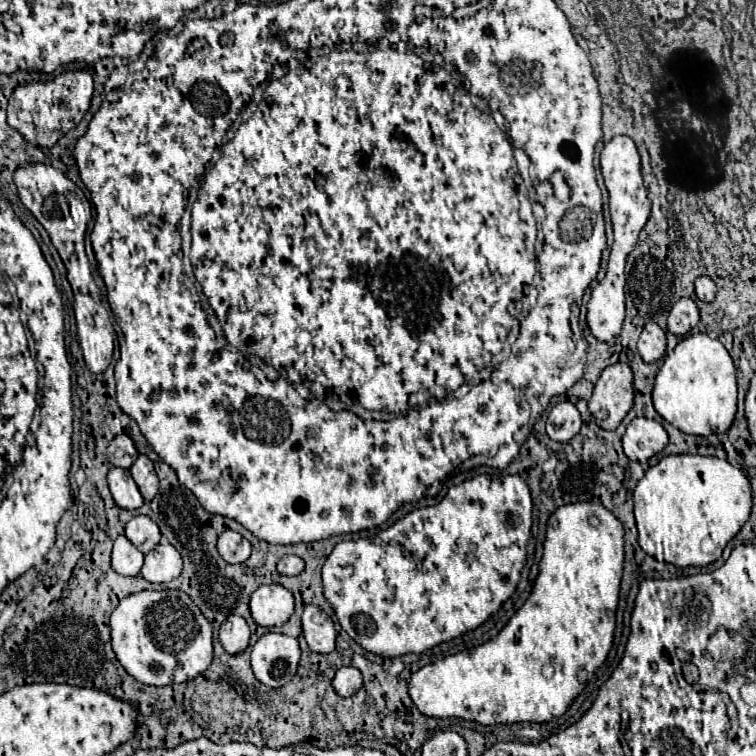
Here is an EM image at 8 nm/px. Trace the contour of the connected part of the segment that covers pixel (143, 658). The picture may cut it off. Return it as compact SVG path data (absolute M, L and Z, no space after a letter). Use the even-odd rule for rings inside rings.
M145 590L119 602L111 614L111 644L119 664L141 684L167 686L205 672L213 660L213 628L181 590Z

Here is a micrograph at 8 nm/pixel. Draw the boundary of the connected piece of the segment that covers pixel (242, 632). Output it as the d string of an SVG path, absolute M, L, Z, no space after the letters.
M229 616L219 628L219 642L227 654L239 654L249 644L249 628L241 616Z

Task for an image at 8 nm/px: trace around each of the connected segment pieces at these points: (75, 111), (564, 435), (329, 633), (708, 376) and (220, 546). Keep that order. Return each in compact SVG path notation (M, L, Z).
M67 70L47 82L27 82L17 86L9 96L7 120L9 126L21 132L21 136L39 148L51 148L55 142L75 128L87 112L93 96L93 78L89 70Z
M559 402L553 406L547 418L547 434L555 442L569 442L579 434L581 414L571 402Z
M305 606L301 622L303 622L303 636L311 652L329 654L335 650L335 626L325 612L321 612L317 606Z
M691 334L683 338L673 354L669 354L655 378L655 388L653 388L653 404L655 410L677 430L685 434L697 434L697 436L709 436L713 432L727 432L729 426L733 424L733 418L737 414L737 376L735 376L735 366L733 360L727 352L727 348L713 336L709 334Z
M225 530L217 540L217 552L229 564L243 564L251 554L251 544L239 532Z

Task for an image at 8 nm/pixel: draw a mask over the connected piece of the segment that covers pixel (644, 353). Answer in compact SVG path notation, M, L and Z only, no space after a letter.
M655 322L645 324L639 338L639 354L643 362L657 362L665 354L665 344L665 332Z

